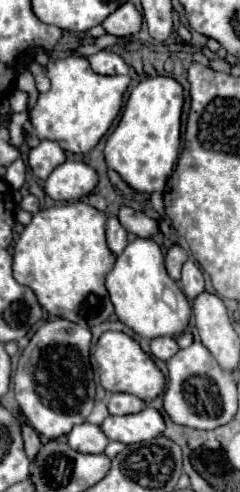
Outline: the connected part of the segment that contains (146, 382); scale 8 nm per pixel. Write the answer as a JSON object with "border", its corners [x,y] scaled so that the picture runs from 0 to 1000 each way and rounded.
{"border":[[[438,675],[396,703],[396,732],[413,744],[421,785],[446,797],[529,797],[579,805],[604,817],[629,817],[688,789],[688,768],[646,736],[588,711],[588,703],[513,675]]]}

